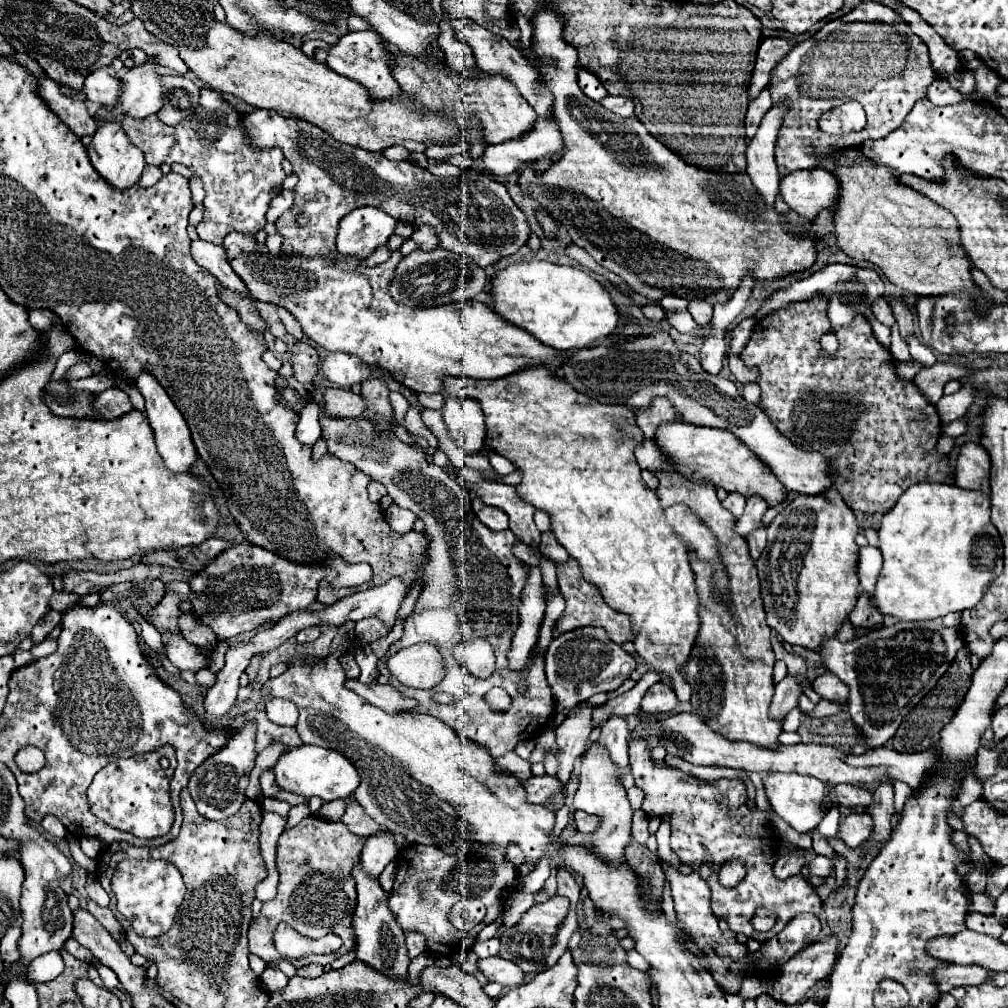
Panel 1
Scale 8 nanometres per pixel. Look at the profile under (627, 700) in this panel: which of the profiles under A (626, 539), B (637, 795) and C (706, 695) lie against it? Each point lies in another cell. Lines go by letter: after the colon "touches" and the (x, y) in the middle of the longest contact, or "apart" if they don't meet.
A: touches (658, 671)
B: apart
C: apart

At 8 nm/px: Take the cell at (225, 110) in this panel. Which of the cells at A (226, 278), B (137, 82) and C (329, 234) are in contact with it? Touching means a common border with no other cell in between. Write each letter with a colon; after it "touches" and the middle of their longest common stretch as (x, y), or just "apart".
A: touches (209, 241)
B: touches (139, 119)
C: touches (254, 144)

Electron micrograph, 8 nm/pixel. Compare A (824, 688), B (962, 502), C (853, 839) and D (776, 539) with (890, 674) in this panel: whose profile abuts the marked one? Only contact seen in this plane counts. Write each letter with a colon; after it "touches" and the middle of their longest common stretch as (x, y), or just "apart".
A: touches (843, 682)
B: touches (916, 620)
C: apart
D: touches (825, 641)

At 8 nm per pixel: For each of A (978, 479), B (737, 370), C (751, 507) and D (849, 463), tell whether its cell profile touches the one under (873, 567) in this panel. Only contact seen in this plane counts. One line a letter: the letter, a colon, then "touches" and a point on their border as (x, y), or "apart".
A: apart
B: apart
C: apart
D: apart

